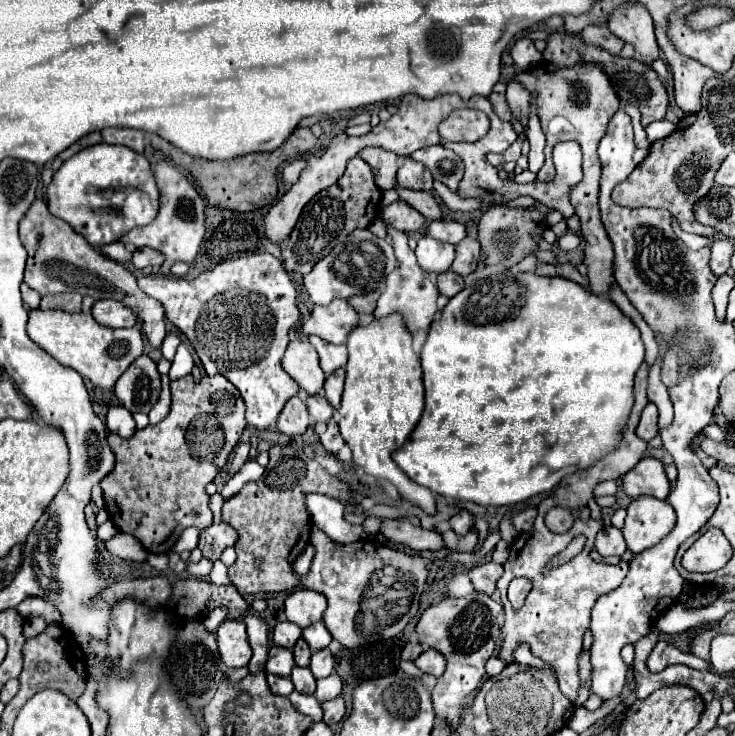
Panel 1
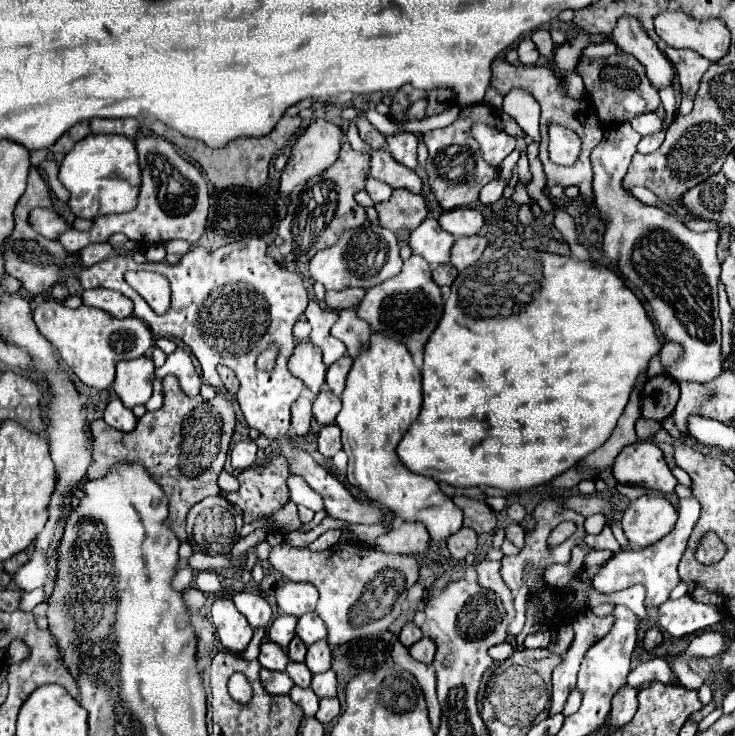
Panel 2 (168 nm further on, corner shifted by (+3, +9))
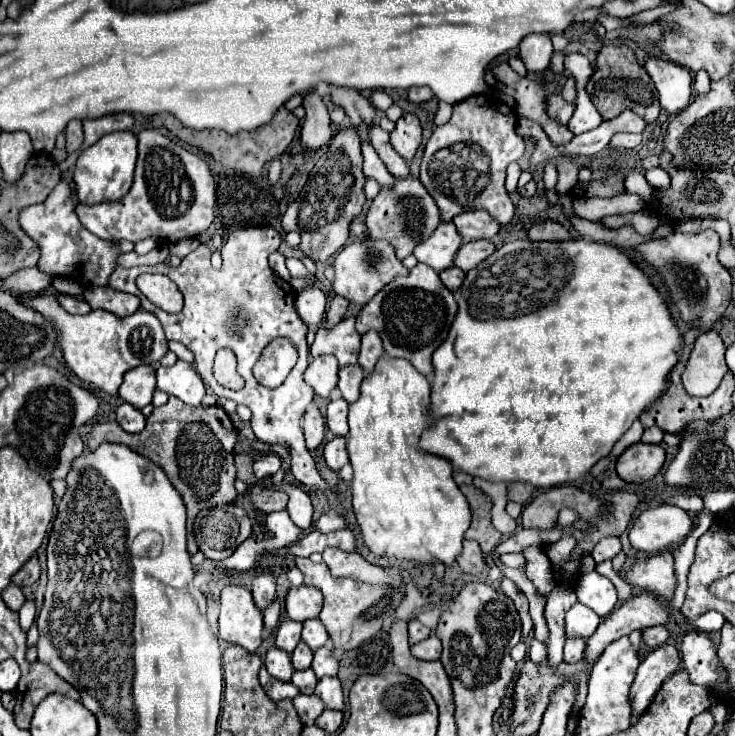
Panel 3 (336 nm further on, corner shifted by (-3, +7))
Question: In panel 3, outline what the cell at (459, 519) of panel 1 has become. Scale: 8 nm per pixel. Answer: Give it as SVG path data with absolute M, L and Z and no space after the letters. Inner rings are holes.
M383 355L363 379L361 397L349 407L347 453L353 465L353 507L361 537L373 553L421 563L437 557L451 565L461 553L471 509L451 477L451 463L437 461L417 445L429 425L427 411L429 381L405 359Z

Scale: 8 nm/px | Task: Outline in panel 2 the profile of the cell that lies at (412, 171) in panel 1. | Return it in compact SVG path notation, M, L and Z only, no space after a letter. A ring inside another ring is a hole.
M403 131L399 135L387 137L387 149L395 161L401 165L415 169L417 167L417 137L411 131Z

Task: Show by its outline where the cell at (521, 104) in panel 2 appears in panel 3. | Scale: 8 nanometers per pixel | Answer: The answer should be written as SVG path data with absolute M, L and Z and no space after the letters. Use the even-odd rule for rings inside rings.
M547 163L543 167L543 181L545 181L545 187L547 189L553 189L555 187L555 183L557 183L557 169L555 169L553 163Z

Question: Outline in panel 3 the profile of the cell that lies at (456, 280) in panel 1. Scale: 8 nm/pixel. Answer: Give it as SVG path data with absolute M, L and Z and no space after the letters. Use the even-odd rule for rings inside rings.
M449 267L449 269L441 271L439 275L441 275L443 285L445 285L445 287L449 287L451 291L457 291L457 289L461 287L463 279L465 279L465 273L463 273L463 271L459 271L457 267Z

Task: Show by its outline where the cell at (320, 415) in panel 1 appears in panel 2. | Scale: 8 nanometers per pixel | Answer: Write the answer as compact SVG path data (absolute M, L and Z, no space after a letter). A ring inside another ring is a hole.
M323 387L313 403L313 415L319 421L319 425L333 425L339 411L341 411L341 399L333 395L327 387Z

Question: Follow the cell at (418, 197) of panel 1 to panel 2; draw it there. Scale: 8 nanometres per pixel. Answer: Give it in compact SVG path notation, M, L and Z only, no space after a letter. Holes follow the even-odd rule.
M371 149L371 175L379 181L389 183L393 189L405 187L413 193L421 193L423 183L417 173L397 163L385 149Z

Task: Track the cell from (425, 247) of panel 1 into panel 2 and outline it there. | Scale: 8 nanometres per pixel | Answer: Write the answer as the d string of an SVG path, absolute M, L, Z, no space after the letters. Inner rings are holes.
M425 219L417 231L411 233L409 247L415 255L421 255L431 267L449 263L449 253L453 247L455 237L443 231L437 219Z

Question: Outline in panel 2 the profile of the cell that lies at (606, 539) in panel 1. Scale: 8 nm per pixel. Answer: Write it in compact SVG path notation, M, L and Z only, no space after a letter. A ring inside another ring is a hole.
M605 525L599 535L587 535L587 537L585 537L585 543L587 543L591 549L607 549L607 551L611 551L611 553L621 551L621 547L619 547L617 539L613 537L609 525Z

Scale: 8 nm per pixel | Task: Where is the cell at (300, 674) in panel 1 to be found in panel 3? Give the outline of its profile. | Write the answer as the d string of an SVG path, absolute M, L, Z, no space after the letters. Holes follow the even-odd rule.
M303 669L303 671L295 671L293 673L293 679L291 679L293 685L299 687L301 693L305 695L311 695L315 691L315 685L317 685L317 677L311 669Z

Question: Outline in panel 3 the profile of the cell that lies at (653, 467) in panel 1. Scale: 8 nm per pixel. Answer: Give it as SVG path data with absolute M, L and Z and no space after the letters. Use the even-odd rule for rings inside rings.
M633 443L617 459L617 475L627 483L643 483L653 479L665 463L665 451L661 445Z

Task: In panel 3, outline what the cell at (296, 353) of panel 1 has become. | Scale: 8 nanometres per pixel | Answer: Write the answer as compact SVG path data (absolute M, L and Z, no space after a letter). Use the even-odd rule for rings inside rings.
M321 355L309 363L305 371L305 381L319 397L329 397L331 389L337 385L337 371L337 359L333 355Z

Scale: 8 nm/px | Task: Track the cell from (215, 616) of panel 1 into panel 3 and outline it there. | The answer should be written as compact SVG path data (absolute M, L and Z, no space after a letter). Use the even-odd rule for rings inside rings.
M261 569L255 577L253 577L253 601L255 605L265 611L273 599L275 599L275 575L271 569Z

